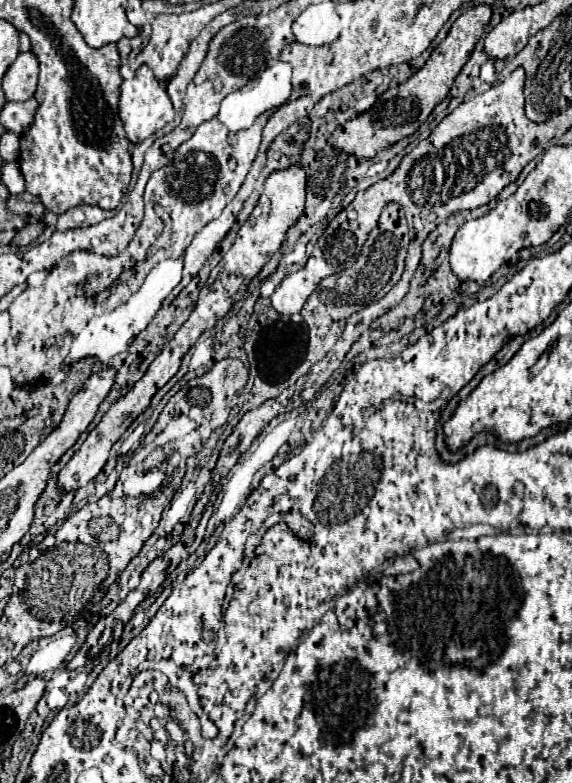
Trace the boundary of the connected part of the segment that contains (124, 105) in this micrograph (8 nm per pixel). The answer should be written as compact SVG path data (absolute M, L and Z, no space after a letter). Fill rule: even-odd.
M142 65L136 71L134 79L122 83L122 87L120 87L120 119L124 123L128 139L132 143L140 143L142 139L150 137L154 131L162 129L166 123L170 123L174 119L172 101L148 65Z

